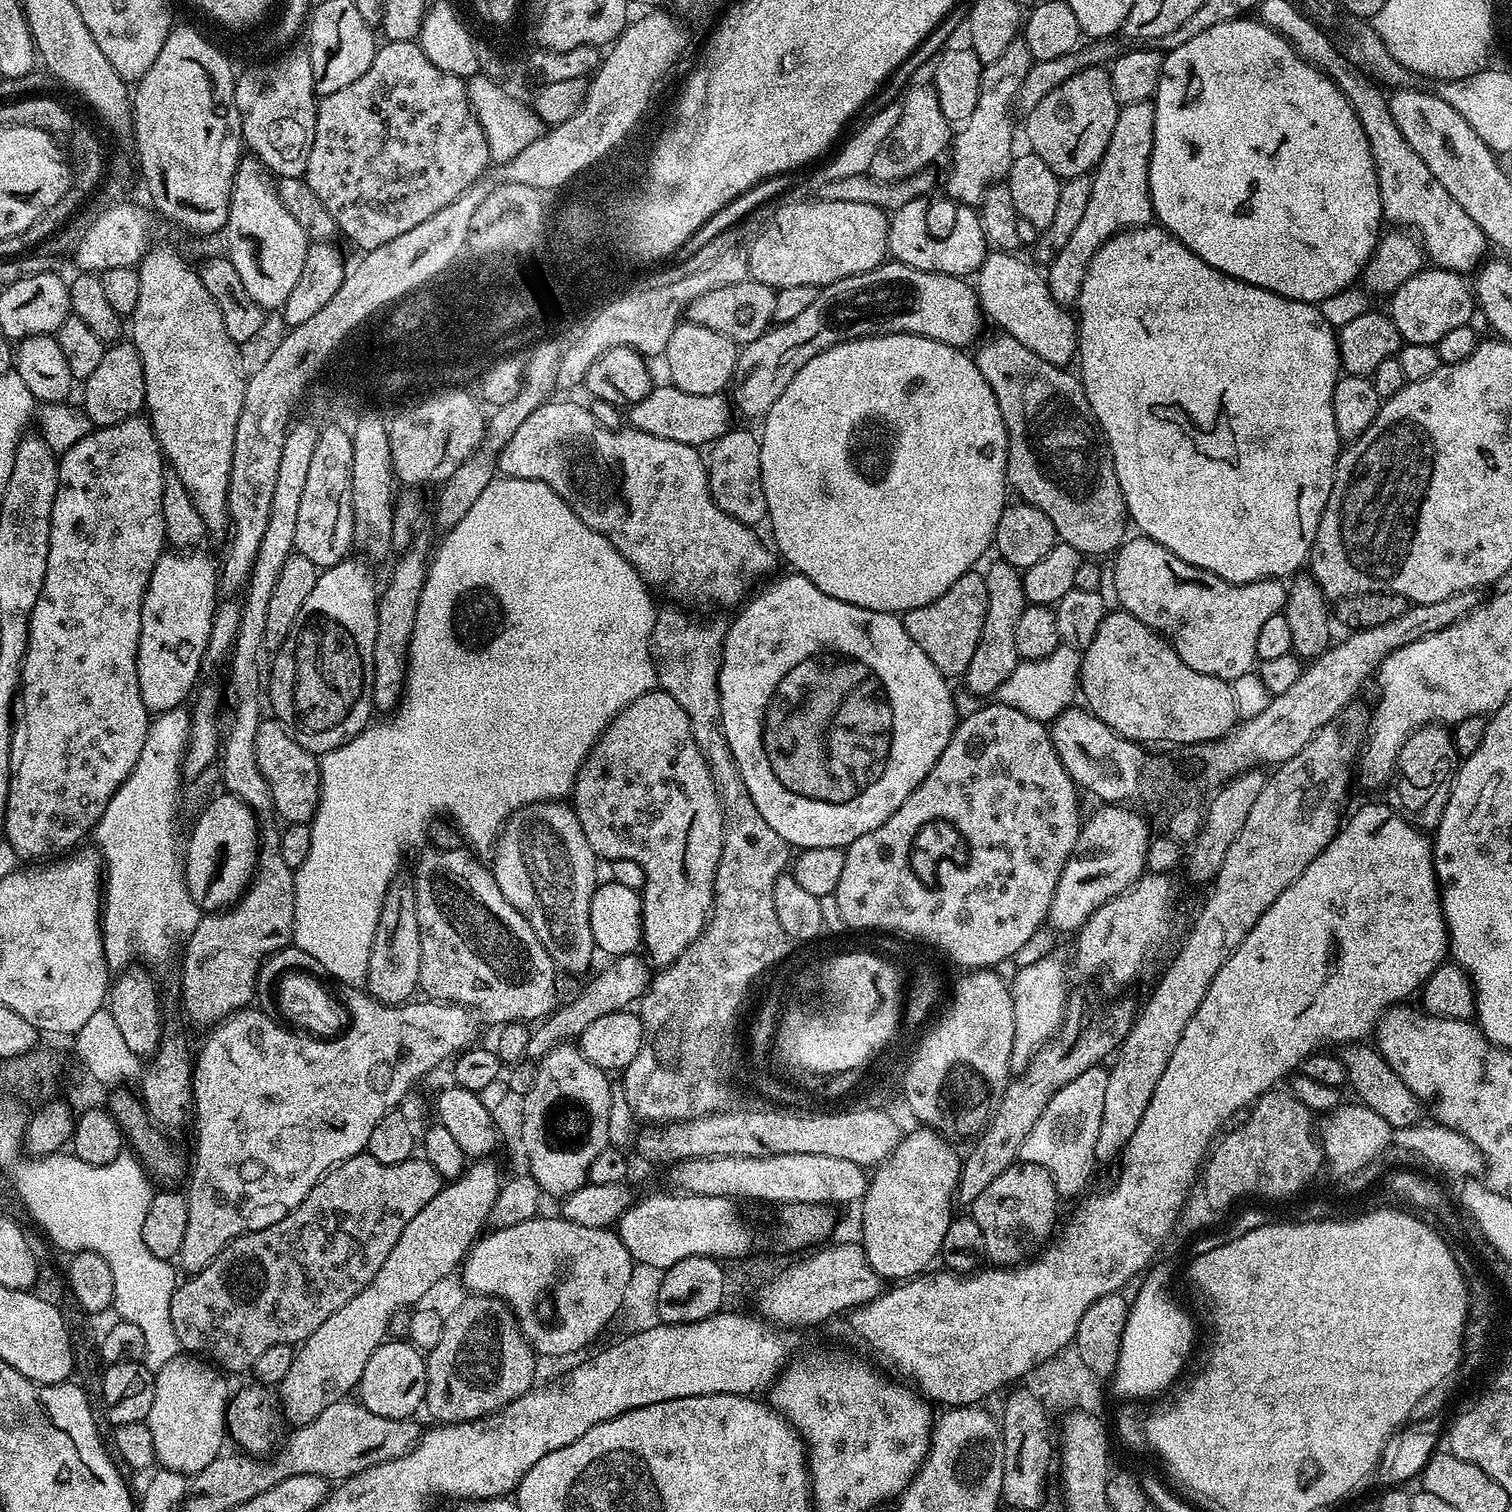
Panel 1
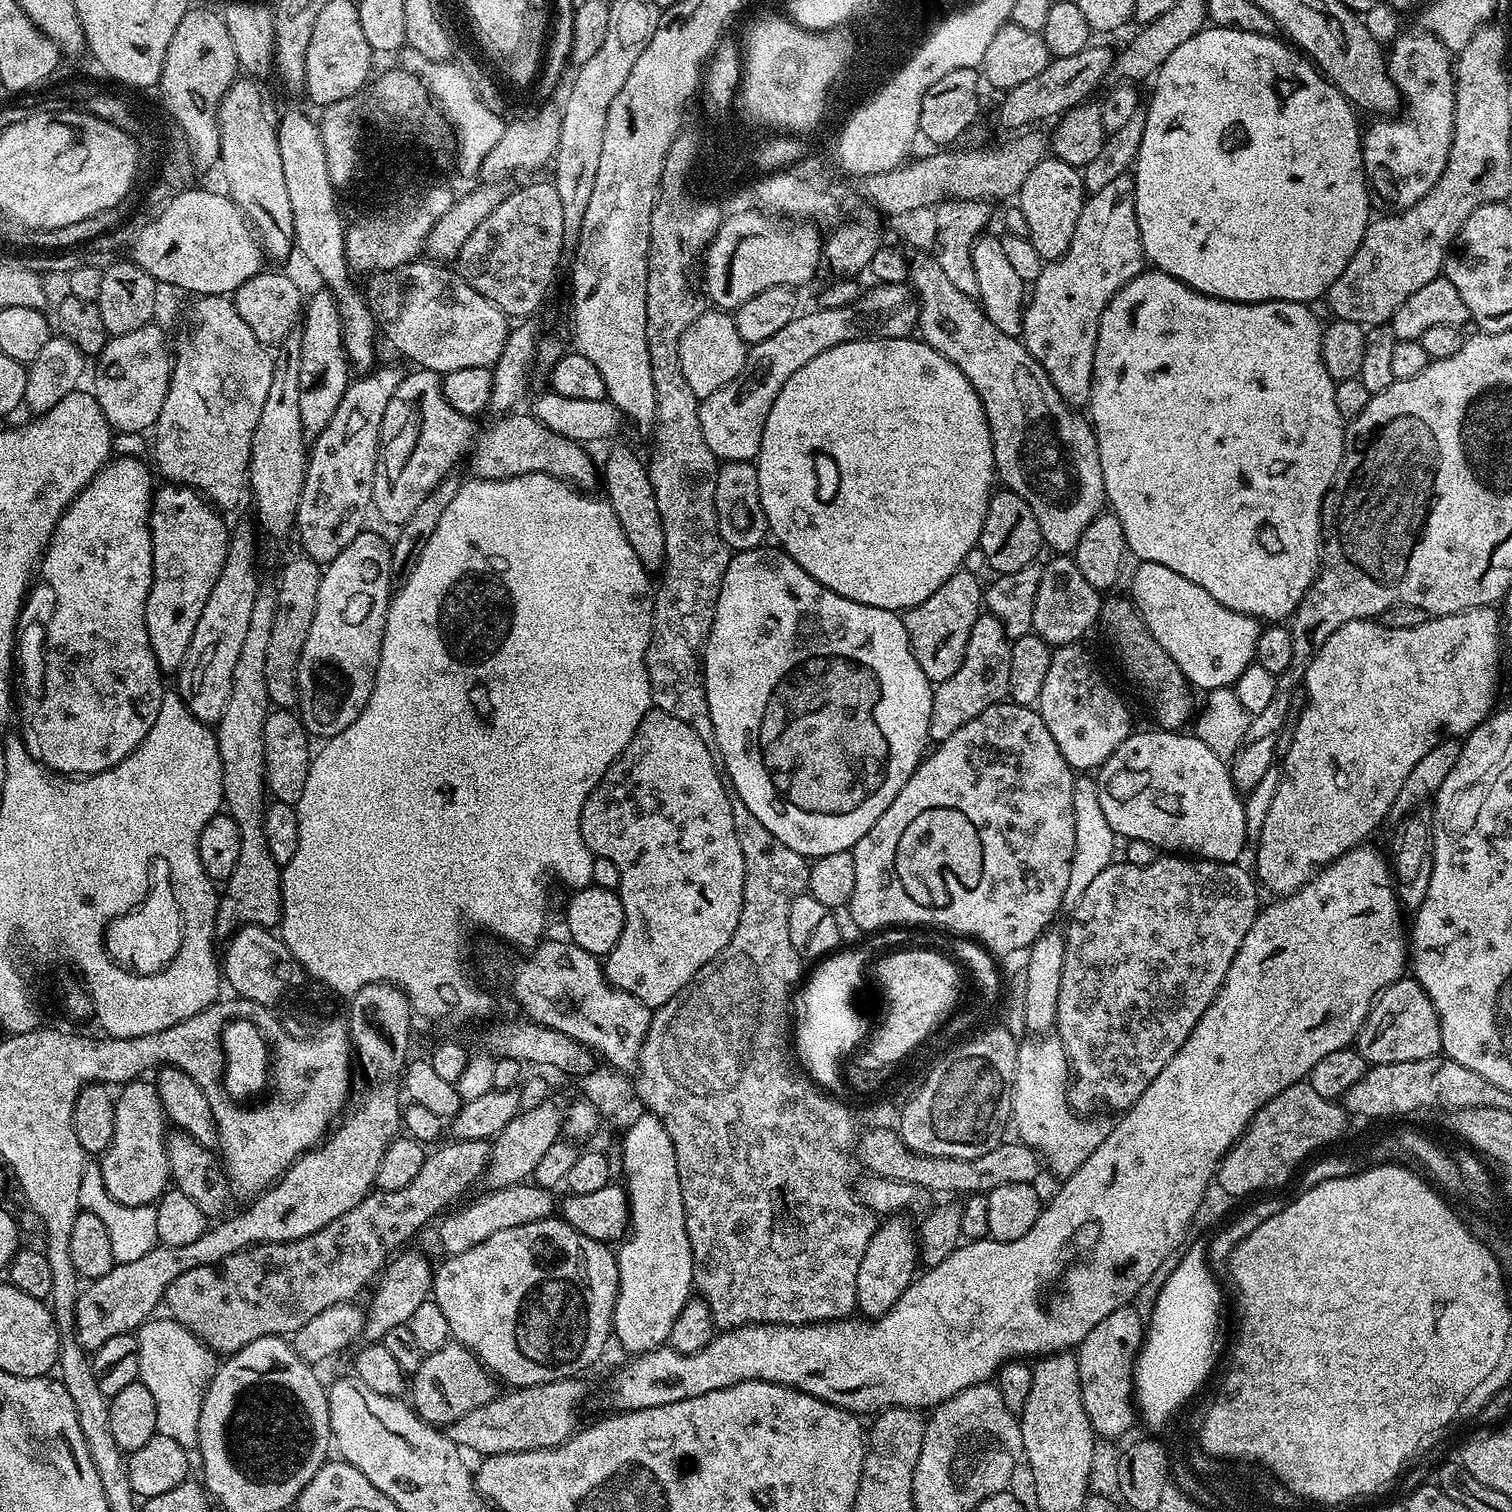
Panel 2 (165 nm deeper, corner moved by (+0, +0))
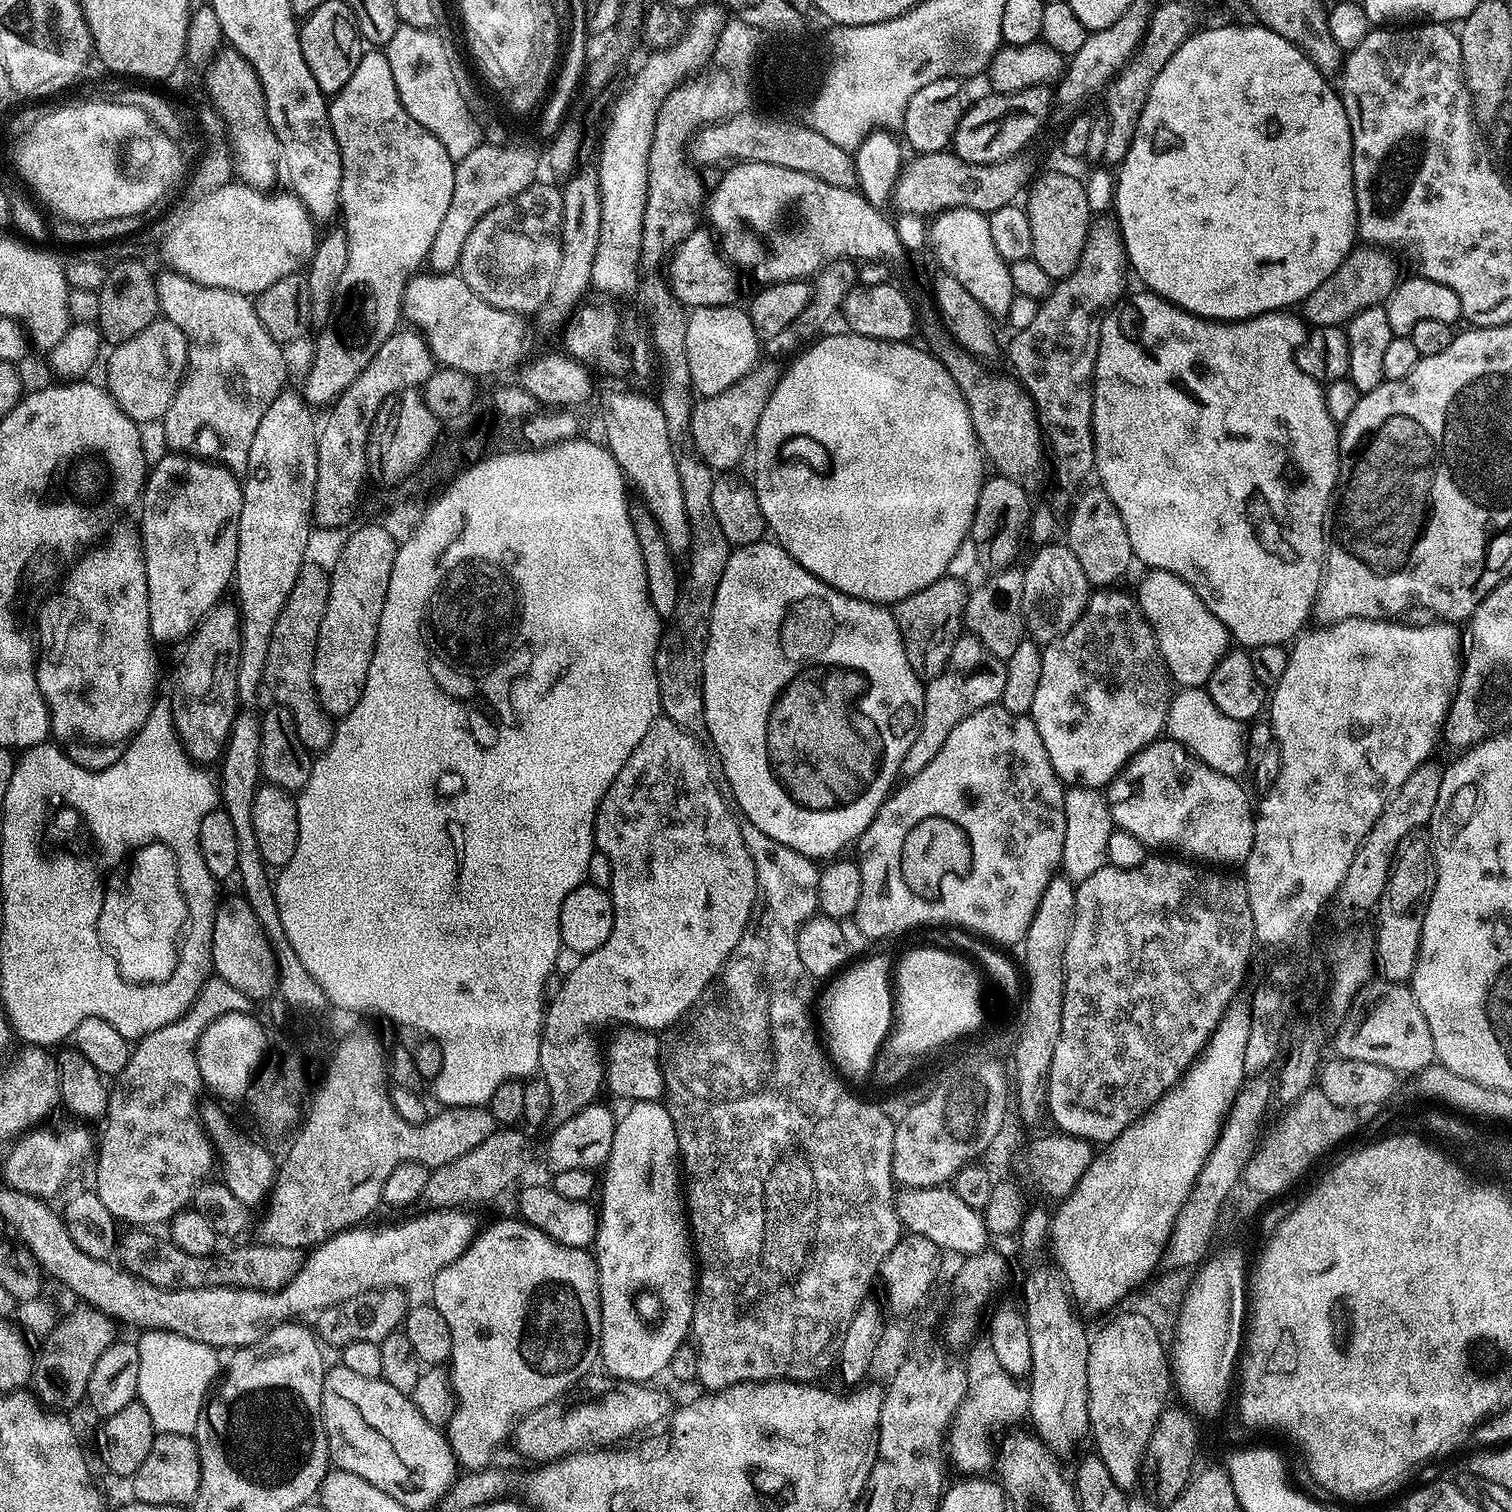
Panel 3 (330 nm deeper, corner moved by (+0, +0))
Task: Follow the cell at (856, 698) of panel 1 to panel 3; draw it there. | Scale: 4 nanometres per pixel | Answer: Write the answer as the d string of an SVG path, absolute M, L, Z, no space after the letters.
M765 538L741 548L733 547L714 594L712 617L708 623L708 644L704 647L704 713L707 739L712 740L716 747L720 768L728 779L727 791L730 796L732 791L731 799L734 804L736 799L735 807L742 813L743 819L758 826L762 834L770 834L774 842L782 842L803 856L813 858L832 858L843 853L840 851L847 844L855 845L893 791L897 783L896 776L901 775L902 758L906 758L906 750L910 750L914 738L920 732L924 689L925 685L914 674L906 658L902 634L891 607L834 590L810 574L810 570L806 570L781 544L771 539Z

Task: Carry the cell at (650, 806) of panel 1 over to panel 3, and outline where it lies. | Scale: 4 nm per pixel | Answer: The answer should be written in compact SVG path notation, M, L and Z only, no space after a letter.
M656 719L650 726L650 730L646 730L646 738L642 738L634 754L630 754L626 766L618 770L618 778L614 778L610 790L606 790L600 803L600 809L596 812L594 844L598 851L606 854L606 858L610 858L610 870L612 871L610 895L614 906L614 930L610 930L610 938L606 938L606 942L602 942L598 950L581 956L575 961L577 964L565 974L560 989L553 996L551 993L544 1010L544 1029L540 1035L538 1072L546 1082L546 1086L550 1086L552 1091L554 1098L552 1114L557 1121L569 1120L571 1116L578 1114L578 1110L582 1110L599 1097L596 1095L599 1094L600 1088L602 1092L602 1085L606 1080L606 1056L603 1051L600 1053L600 1040L596 1037L596 1028L602 1027L603 1024L624 1024L620 1026L627 1026L632 1030L659 1033L660 1028L668 1030L679 1025L695 1009L704 993L713 987L724 963L730 958L734 946L738 946L742 934L753 919L754 909L758 904L754 862L750 858L750 850L746 850L746 842L742 842L742 830L737 813L730 807L722 788L722 793L720 793L719 786L712 781L712 768L708 765L708 756L700 744L703 743L697 737L691 736L684 728L679 728L673 720Z

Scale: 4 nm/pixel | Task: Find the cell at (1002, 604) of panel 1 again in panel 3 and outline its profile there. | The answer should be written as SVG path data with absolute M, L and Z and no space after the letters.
M961 634L954 642L954 650L943 672L927 681L924 709L920 711L920 732L914 738L910 750L906 750L906 758L902 758L901 773L910 777L918 774L918 770L930 766L934 754L942 750L942 742L950 738L950 730L954 730L954 726L958 726L962 718L970 718L970 714L997 703L1002 690L1006 690L1005 661L991 656L978 637Z

